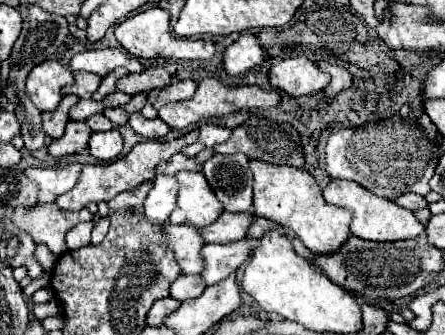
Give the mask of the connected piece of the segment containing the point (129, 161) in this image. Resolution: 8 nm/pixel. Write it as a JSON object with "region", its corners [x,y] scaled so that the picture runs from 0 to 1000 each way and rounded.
{"region":[[[429,388],[420,394],[416,406],[407,412],[393,412],[393,418],[380,418],[380,424],[357,424],[357,418],[330,418],[330,424],[317,424],[317,430],[303,430],[299,448],[276,466],[276,472],[263,472],[258,484],[245,484],[245,490],[204,490],[204,496],[187,496],[182,507],[182,525],[178,525],[178,543],[151,573],[151,579],[137,579],[124,609],[133,615],[133,627],[142,633],[155,633],[155,627],[182,627],[196,615],[196,603],[245,603],[254,585],[263,585],[267,573],[281,573],[281,567],[294,567],[303,561],[308,549],[326,543],[326,537],[344,537],[348,531],[348,496],[380,478],[393,454],[402,454],[411,436],[429,430],[443,418],[443,400],[447,388]]]}

